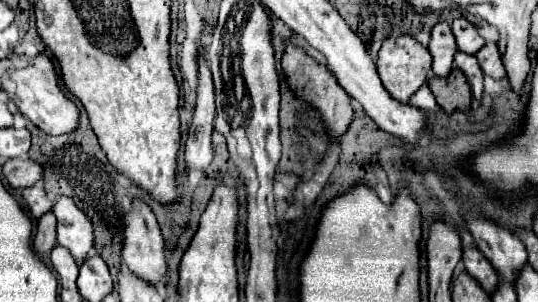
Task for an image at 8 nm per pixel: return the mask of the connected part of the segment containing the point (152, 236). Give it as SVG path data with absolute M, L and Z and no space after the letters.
M133 199L131 209L123 215L123 225L125 225L125 235L123 235L123 261L125 265L141 279L157 285L159 279L165 275L167 271L167 263L165 263L165 243L163 243L163 235L161 229L157 225L157 219L151 211L151 207L141 201L141 199Z

